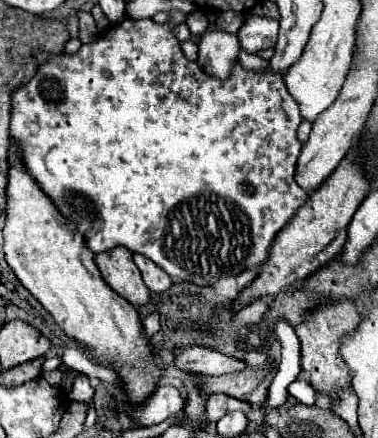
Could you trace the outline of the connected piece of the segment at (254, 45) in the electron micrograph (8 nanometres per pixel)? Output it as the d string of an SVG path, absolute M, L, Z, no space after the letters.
M247 16L245 24L239 28L237 36L241 40L241 48L249 54L257 54L267 48L275 48L277 44L279 22L261 16Z

